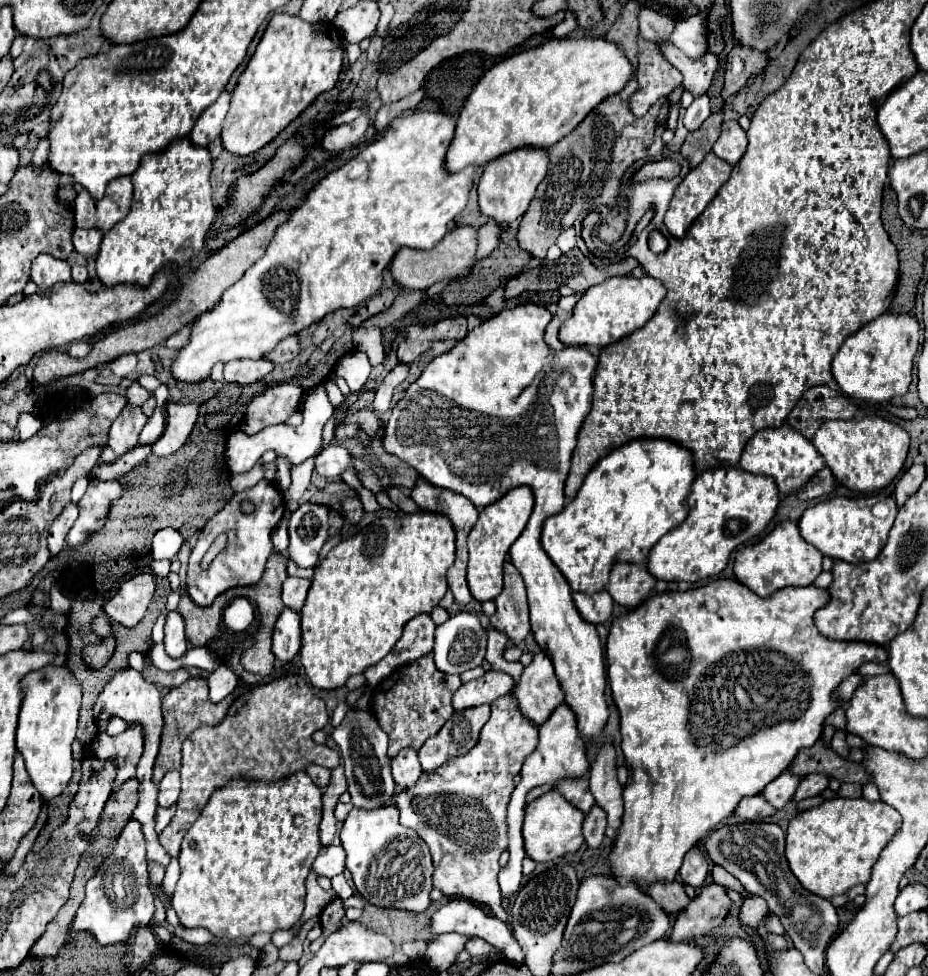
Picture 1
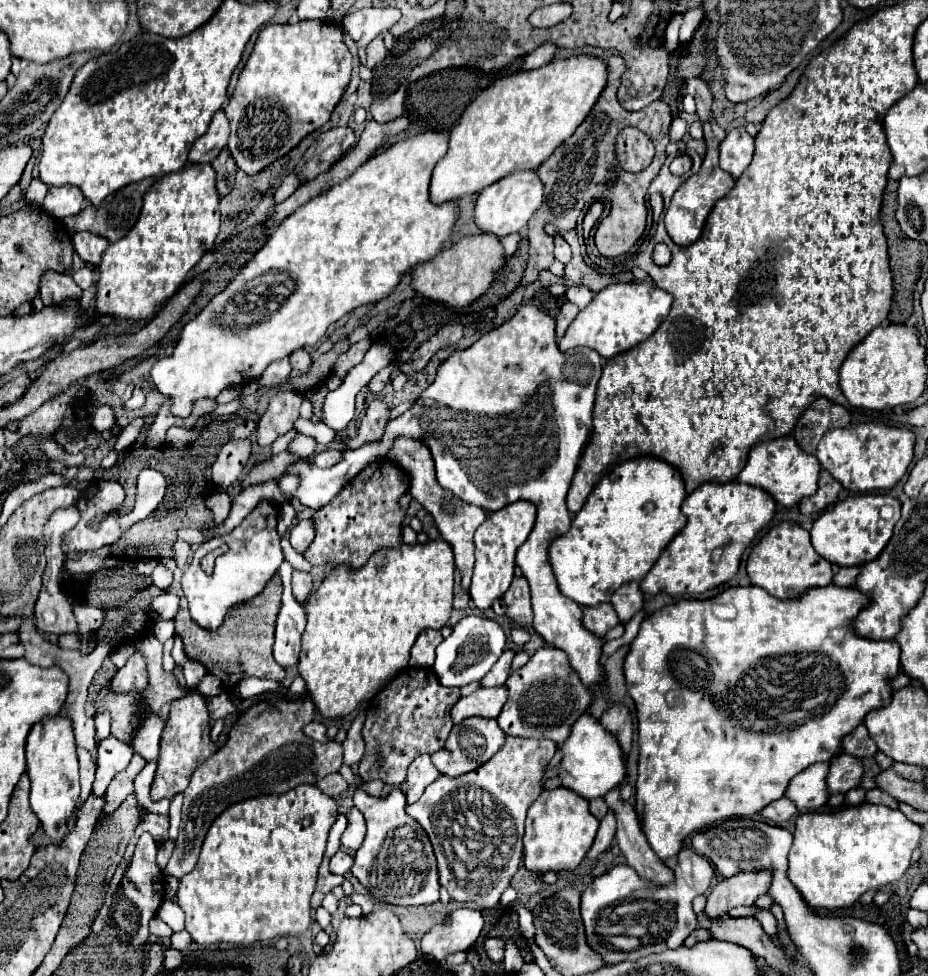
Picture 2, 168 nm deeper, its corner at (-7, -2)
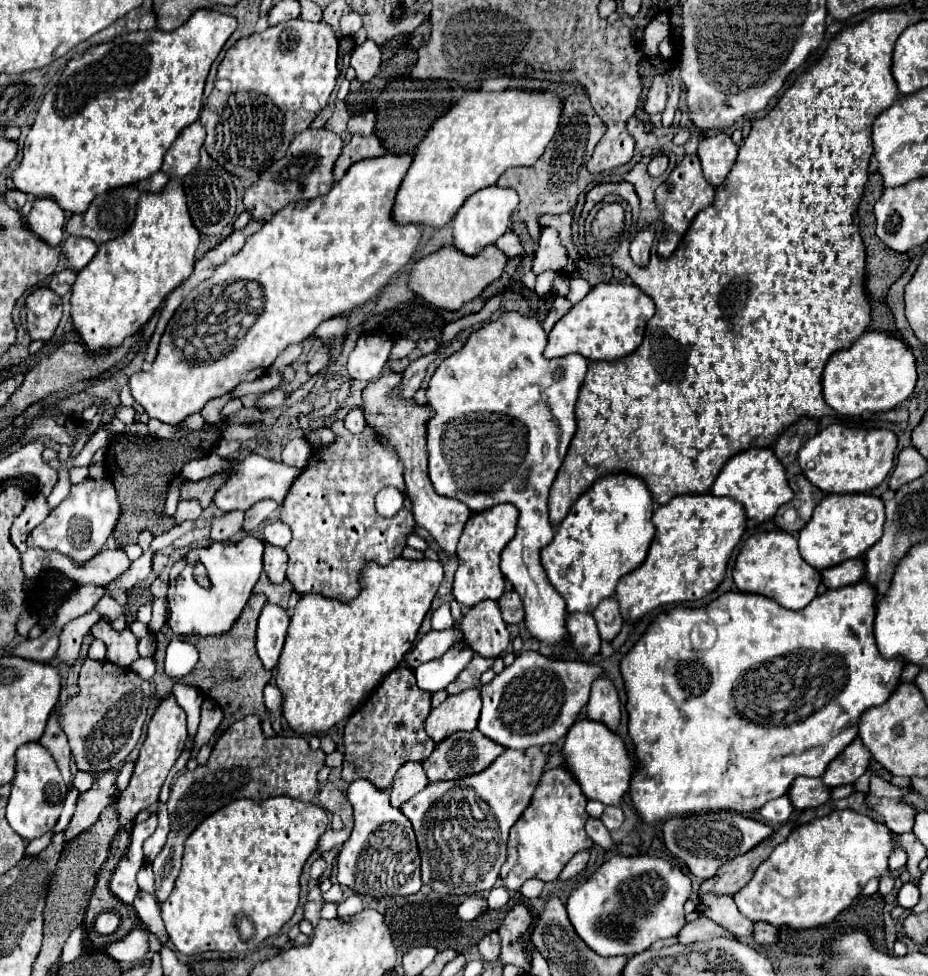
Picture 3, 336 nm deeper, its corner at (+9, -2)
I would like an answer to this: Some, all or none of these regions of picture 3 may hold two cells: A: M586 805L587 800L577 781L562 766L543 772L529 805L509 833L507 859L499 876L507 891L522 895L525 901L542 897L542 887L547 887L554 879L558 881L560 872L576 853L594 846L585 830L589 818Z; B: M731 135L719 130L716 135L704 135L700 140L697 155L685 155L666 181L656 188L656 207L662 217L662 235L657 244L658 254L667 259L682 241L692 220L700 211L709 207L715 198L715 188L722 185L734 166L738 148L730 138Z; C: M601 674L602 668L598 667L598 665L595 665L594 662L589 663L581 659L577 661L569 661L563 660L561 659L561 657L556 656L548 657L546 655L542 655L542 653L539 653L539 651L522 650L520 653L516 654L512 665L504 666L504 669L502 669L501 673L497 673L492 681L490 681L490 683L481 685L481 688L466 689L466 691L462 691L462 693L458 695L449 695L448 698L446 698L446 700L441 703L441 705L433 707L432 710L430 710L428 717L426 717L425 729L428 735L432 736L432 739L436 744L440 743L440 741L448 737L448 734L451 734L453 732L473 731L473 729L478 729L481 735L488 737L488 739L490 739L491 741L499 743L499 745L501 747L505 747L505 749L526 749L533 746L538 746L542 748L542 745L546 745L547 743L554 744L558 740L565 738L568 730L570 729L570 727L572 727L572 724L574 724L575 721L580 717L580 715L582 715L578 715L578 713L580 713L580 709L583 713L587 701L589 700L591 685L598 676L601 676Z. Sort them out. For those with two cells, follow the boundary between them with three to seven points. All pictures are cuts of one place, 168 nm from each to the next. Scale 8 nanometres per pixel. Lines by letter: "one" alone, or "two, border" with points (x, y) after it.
A: two, border (546, 884), (539, 878), (532, 877), (519, 888), (517, 893)
B: two, border (697, 153), (702, 174), (714, 188)
C: two, border (479, 688), (482, 703), (476, 725), (477, 728)

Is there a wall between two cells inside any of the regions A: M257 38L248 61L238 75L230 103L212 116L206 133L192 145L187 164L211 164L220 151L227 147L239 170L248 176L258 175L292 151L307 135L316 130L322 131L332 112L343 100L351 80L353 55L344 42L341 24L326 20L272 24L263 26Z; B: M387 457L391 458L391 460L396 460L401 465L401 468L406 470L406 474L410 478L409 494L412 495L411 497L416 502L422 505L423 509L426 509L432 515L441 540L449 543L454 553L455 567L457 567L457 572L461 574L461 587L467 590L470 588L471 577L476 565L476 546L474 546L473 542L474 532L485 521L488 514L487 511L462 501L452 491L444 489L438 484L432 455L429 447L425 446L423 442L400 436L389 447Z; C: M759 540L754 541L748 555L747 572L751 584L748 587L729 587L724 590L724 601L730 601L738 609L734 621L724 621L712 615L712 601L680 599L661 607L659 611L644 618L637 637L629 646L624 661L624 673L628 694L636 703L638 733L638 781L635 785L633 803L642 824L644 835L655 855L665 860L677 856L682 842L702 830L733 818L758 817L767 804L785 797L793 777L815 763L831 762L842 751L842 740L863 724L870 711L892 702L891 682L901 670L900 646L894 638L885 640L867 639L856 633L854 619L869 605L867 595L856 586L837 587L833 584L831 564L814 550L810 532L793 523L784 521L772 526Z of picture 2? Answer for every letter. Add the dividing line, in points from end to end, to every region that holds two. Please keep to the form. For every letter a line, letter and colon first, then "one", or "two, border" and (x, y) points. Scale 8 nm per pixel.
A: two, border (223, 109), (229, 125), (227, 146)
B: one
C: two, border (750, 584), (760, 586), (770, 594), (782, 599), (795, 599), (811, 588), (832, 584)

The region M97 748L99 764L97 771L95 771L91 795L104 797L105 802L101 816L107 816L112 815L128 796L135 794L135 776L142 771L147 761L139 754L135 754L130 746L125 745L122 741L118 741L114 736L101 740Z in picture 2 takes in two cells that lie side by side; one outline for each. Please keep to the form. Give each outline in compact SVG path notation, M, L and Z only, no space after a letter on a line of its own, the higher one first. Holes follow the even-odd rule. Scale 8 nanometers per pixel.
M109 736L100 741L98 748L98 767L95 771L91 795L102 797L111 779L117 773L125 770L135 752L130 746L118 741L116 737Z
M135 754L125 770L117 773L111 779L110 785L108 785L105 795L103 795L105 802L101 816L112 815L128 796L135 794L135 776L142 771L146 762L139 754Z

